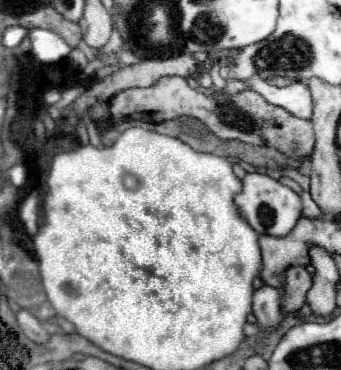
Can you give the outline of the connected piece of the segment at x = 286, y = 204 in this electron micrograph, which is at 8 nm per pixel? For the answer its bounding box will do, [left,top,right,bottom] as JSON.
[235,172,303,236]

